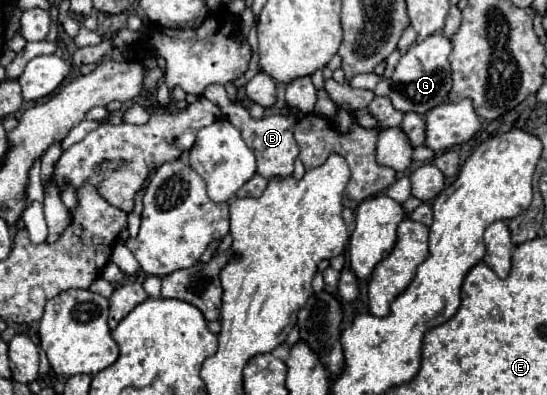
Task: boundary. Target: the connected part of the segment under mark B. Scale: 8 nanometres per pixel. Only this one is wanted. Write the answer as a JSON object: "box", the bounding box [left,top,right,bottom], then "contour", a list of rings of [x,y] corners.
{"box":[203,84,305,178],"contour":[[[209,84],[203,92],[205,98],[209,98],[211,102],[215,102],[221,112],[225,114],[225,118],[229,122],[233,122],[233,126],[237,126],[241,130],[241,136],[245,138],[245,144],[253,150],[255,158],[257,158],[257,172],[263,176],[263,178],[273,178],[273,176],[291,176],[293,174],[293,162],[299,154],[299,146],[293,138],[293,130],[295,130],[295,124],[297,120],[301,120],[305,114],[299,112],[297,116],[289,114],[289,116],[267,116],[267,118],[261,118],[261,120],[255,120],[249,116],[249,112],[241,106],[241,104],[235,104],[229,100],[225,88],[221,84]]]}

